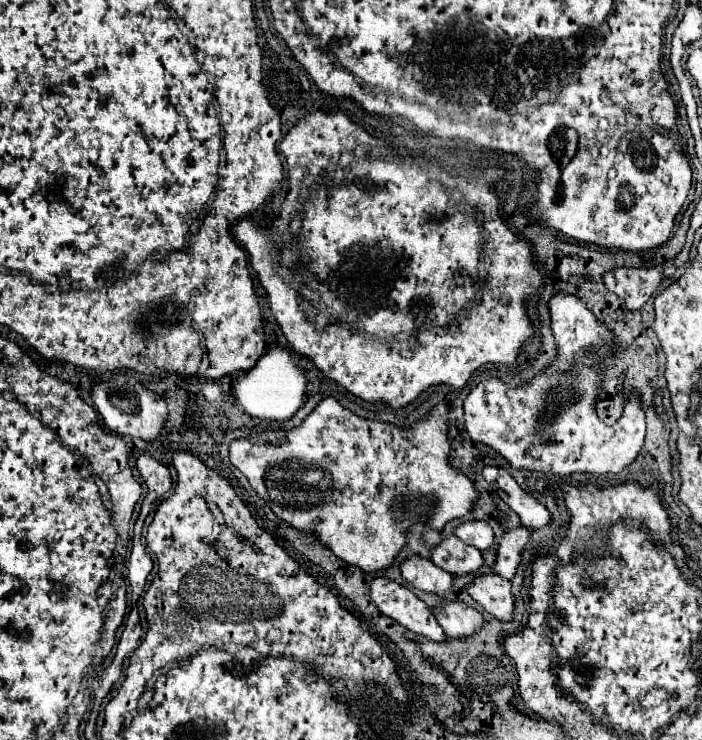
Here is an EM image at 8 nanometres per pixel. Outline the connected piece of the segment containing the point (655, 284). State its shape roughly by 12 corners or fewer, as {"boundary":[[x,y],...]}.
{"boundary":[[664,266],[614,268],[606,288],[640,310],[664,280]]}

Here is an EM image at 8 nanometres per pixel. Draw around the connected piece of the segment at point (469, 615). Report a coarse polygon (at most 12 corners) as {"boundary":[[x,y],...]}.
{"boundary":[[464,602],[432,608],[444,634],[472,636],[482,614]]}

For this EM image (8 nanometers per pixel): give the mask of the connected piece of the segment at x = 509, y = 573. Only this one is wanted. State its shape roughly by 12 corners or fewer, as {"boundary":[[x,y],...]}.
{"boundary":[[526,528],[508,530],[498,548],[494,572],[512,580],[520,552],[530,540]]}

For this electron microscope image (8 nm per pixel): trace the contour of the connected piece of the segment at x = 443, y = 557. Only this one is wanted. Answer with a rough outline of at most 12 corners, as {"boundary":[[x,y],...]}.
{"boundary":[[450,536],[430,560],[450,574],[478,572],[478,548]]}

